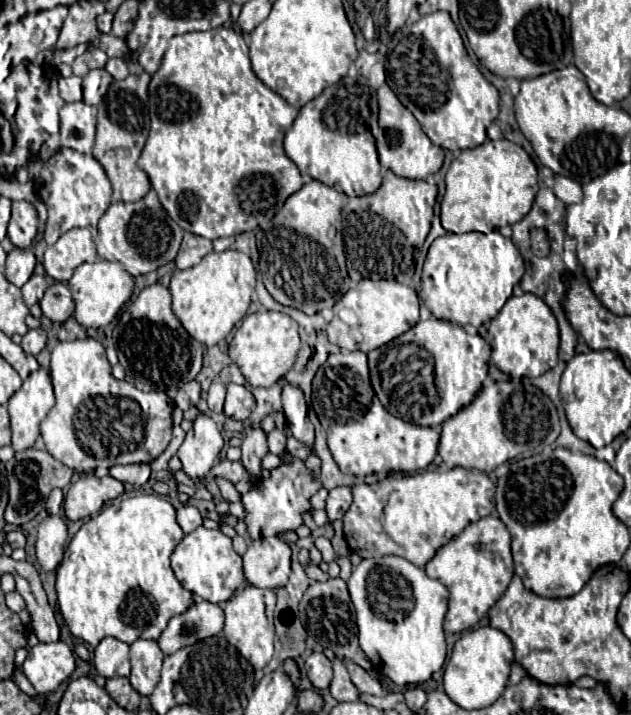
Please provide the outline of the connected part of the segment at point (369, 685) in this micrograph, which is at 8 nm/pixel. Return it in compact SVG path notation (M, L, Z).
M342 659L342 663L346 665L346 669L348 669L348 673L350 673L350 679L352 679L352 683L358 687L360 693L384 695L382 685L380 685L376 679L372 679L368 671L364 671L362 667L358 667L356 663L352 663L352 661L348 661L348 659Z

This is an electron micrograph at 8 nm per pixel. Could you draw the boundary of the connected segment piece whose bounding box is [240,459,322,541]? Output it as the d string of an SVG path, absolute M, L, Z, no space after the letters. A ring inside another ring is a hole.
M294 459L294 463L284 463L278 469L270 471L268 479L262 479L256 489L250 489L242 495L240 503L246 511L244 523L248 529L248 537L254 541L256 537L272 537L282 535L288 529L298 529L304 521L304 511L310 511L310 497L322 487L320 479L314 477L300 459Z

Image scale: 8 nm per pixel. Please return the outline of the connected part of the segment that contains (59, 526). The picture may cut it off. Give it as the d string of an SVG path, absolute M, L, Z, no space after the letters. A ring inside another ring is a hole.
M58 515L46 517L40 523L38 539L36 539L36 559L44 571L58 569L66 539L68 539L68 529L66 529L66 523Z

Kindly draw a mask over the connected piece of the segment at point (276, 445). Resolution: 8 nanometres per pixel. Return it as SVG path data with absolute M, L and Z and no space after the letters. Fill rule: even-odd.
M274 429L270 435L268 435L268 449L270 453L274 455L282 455L284 449L286 449L286 435L282 433L282 429Z

